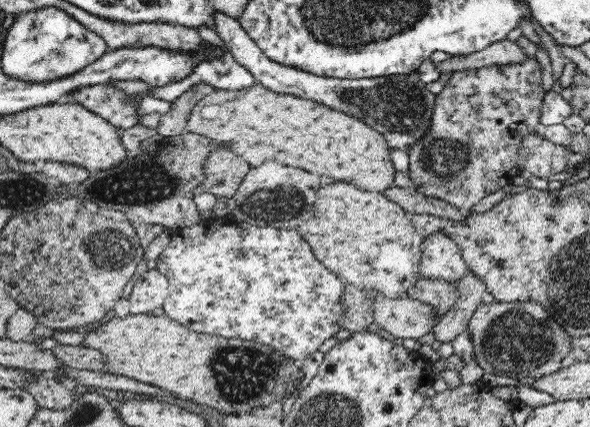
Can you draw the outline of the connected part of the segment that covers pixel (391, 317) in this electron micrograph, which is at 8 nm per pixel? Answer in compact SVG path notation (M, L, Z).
M377 293L373 301L375 323L392 338L418 339L432 332L443 315L437 315L431 305L406 296L390 299Z

